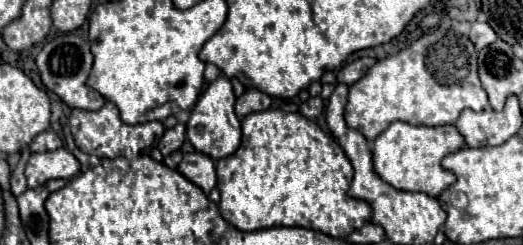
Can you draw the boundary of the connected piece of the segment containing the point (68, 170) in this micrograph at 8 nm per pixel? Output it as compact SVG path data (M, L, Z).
M59 148L53 152L31 154L27 168L25 168L27 186L31 188L43 186L47 180L53 180L53 178L69 180L75 174L79 174L79 162L65 148Z

